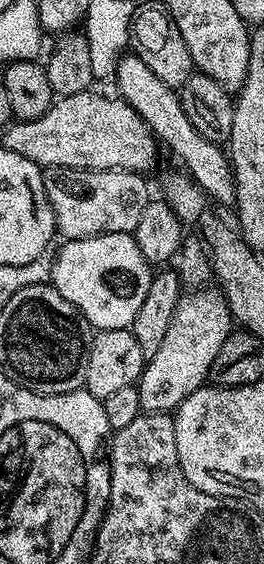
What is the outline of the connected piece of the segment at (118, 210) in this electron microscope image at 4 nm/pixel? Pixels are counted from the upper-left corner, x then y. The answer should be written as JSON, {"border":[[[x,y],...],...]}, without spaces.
{"border":[[[47,165],[42,170],[42,178],[48,203],[52,203],[57,232],[72,241],[101,233],[133,234],[144,207],[152,200],[152,193],[146,190],[147,178],[123,169],[69,169]]]}

